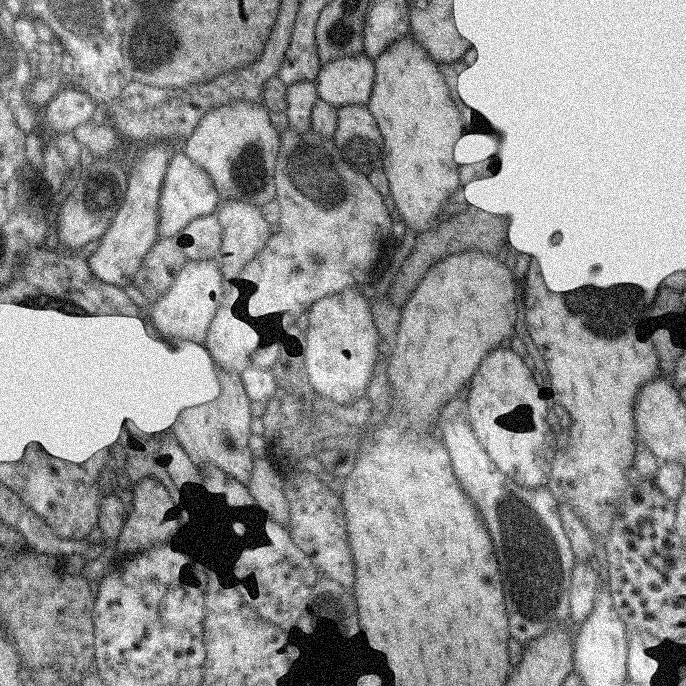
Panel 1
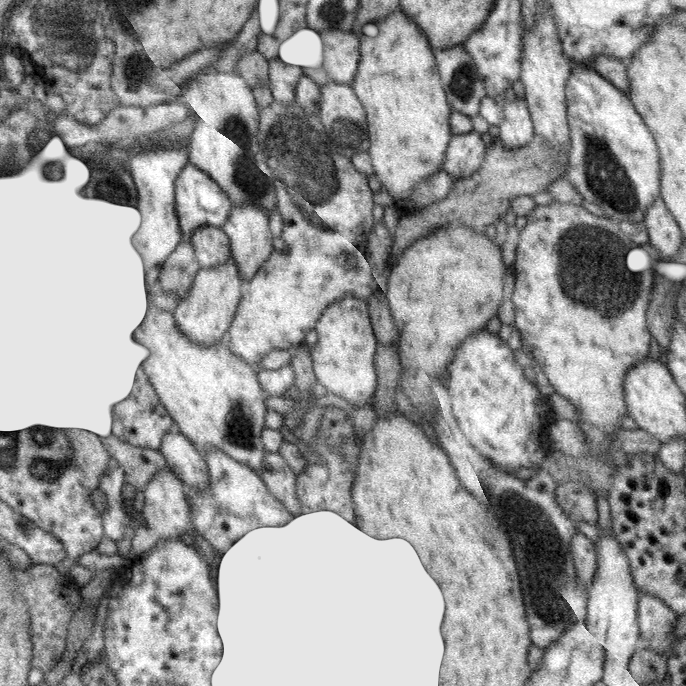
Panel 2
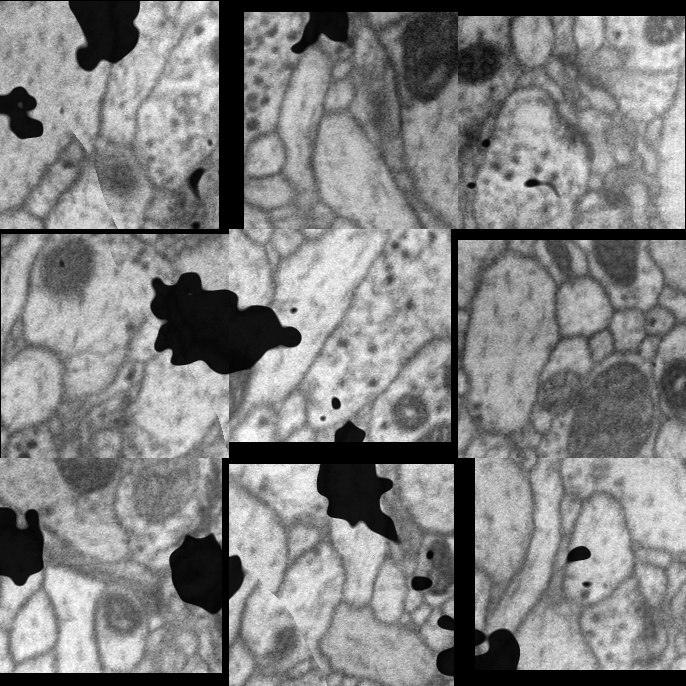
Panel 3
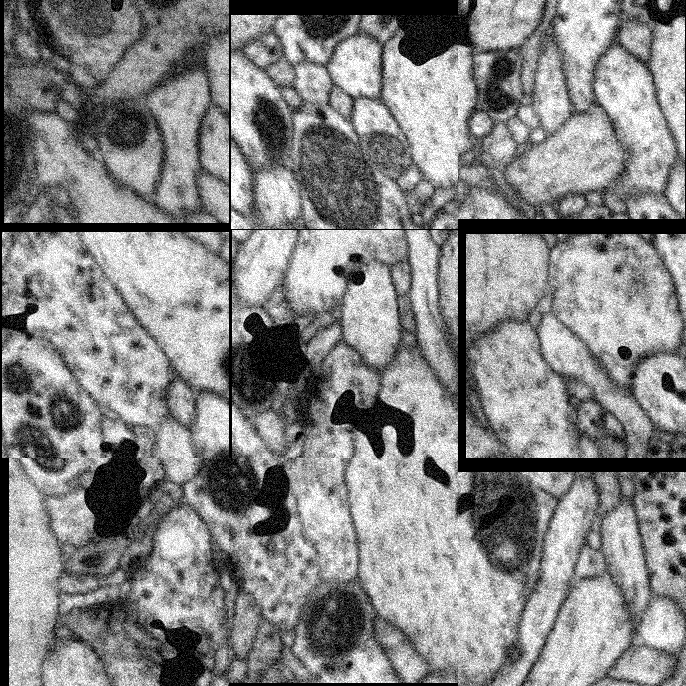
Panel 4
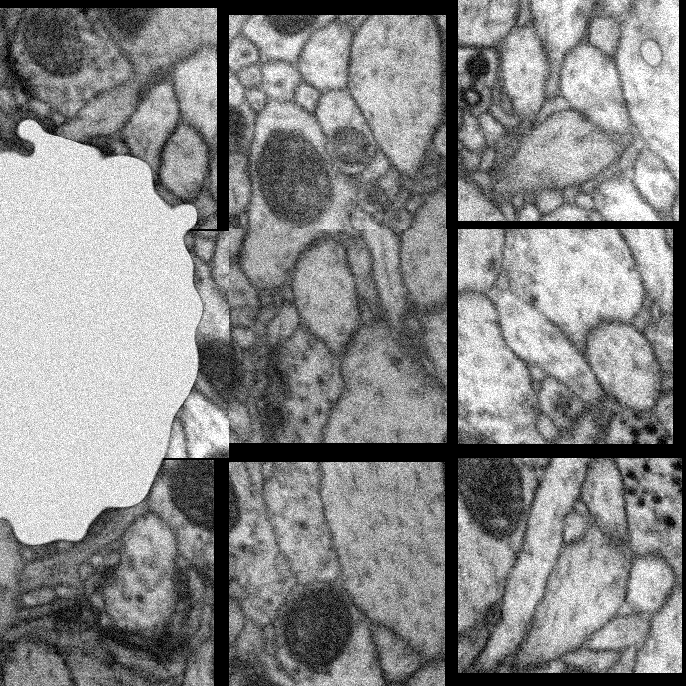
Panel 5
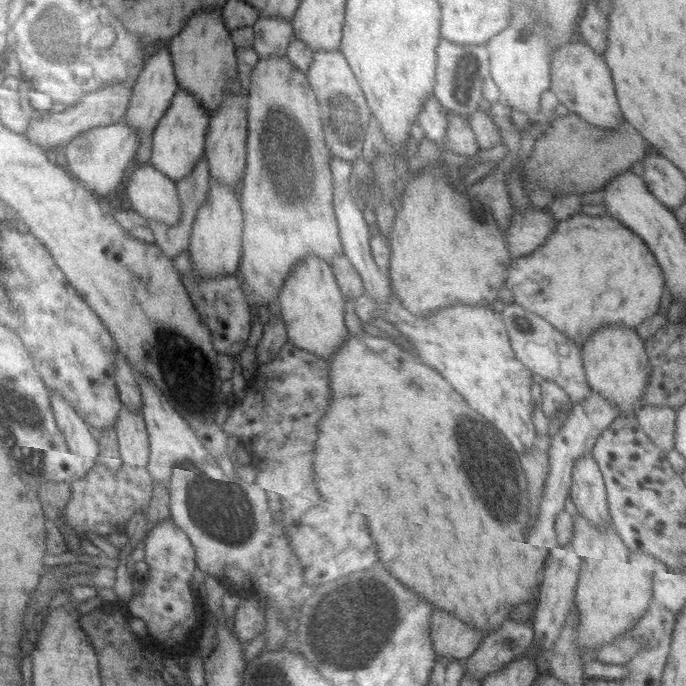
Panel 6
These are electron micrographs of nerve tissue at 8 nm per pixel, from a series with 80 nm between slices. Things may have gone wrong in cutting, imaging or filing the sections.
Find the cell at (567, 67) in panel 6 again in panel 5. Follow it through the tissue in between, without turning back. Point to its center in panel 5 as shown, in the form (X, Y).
(589, 81)

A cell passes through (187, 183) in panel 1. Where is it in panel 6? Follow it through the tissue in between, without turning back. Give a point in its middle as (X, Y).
(179, 138)

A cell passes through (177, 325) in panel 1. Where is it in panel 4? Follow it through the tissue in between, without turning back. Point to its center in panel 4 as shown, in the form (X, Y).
(263, 258)

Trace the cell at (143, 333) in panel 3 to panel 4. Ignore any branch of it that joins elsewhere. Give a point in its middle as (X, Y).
(562, 350)

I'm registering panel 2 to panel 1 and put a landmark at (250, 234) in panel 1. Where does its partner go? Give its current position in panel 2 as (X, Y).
(258, 250)

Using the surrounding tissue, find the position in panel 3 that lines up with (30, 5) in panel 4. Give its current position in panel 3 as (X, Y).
(214, 494)

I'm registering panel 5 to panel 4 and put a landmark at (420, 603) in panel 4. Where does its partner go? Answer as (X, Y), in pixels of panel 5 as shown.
(401, 606)

